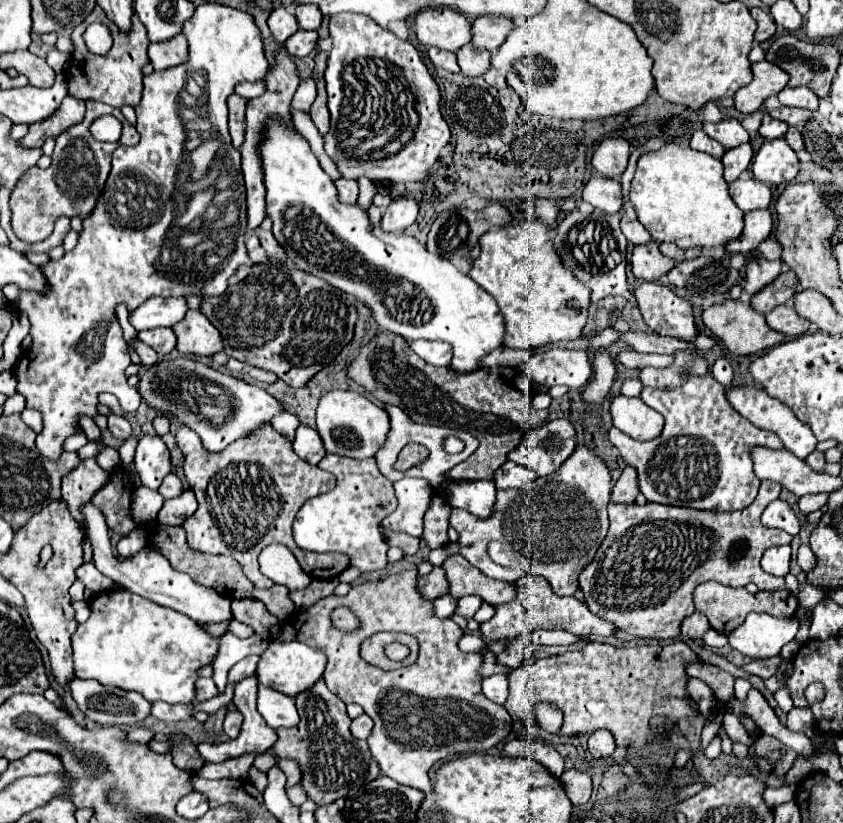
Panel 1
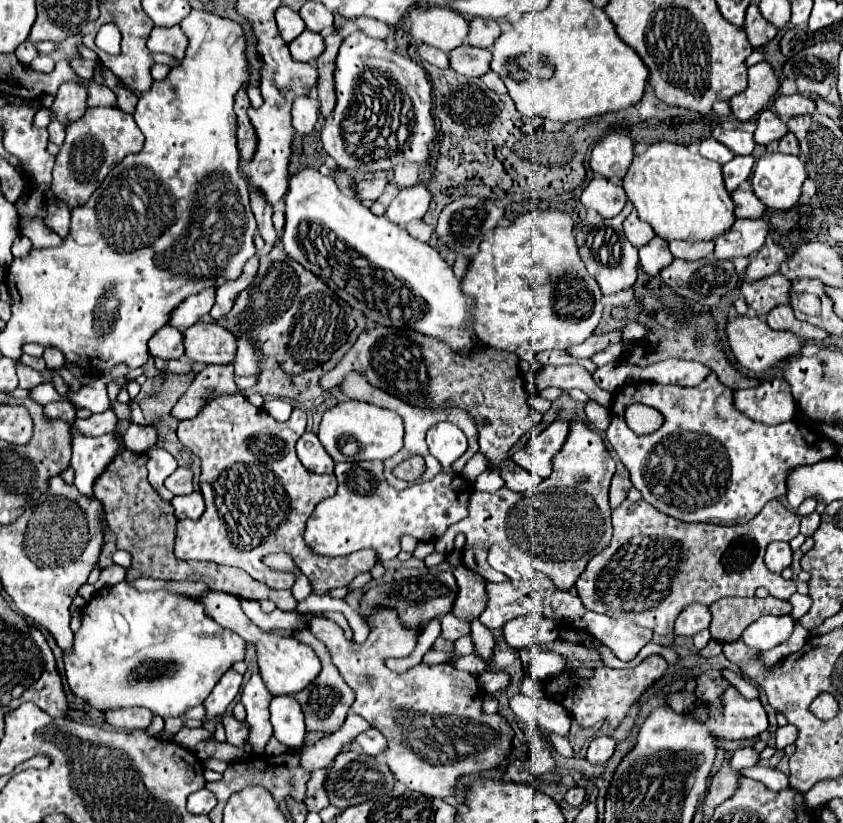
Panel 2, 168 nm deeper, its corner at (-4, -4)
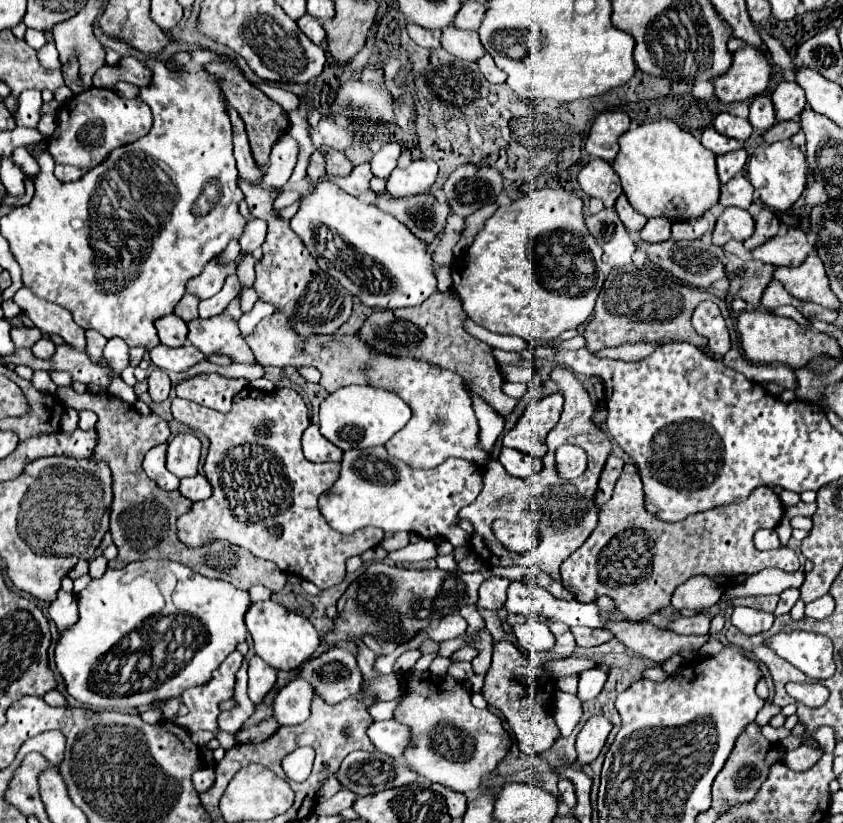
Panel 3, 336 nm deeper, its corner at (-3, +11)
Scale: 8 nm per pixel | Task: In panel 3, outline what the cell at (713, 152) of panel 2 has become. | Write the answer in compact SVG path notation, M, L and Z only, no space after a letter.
M707 128L701 136L701 144L705 148L709 148L711 152L715 154L727 154L727 152L733 152L733 150L739 150L743 148L743 142L735 140L735 138L729 138L729 136L723 136L719 134L715 128Z

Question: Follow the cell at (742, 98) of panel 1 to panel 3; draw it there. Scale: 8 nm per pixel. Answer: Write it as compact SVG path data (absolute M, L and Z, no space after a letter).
M739 48L733 54L733 66L715 78L715 94L721 102L745 102L759 96L771 78L771 64L761 48Z

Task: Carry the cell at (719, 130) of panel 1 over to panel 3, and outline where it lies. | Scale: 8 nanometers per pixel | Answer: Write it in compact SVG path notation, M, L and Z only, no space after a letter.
M725 112L715 118L713 126L715 126L717 132L721 132L725 136L731 136L735 140L741 140L741 142L745 142L751 136L751 132L753 132L753 128L751 128L751 124L747 120L735 118L735 116L725 114Z

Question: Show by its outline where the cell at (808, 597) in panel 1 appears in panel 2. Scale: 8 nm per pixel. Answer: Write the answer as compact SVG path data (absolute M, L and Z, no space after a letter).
M794 593L788 601L790 601L790 605L792 605L790 617L792 617L794 621L798 621L798 619L810 609L810 603L812 603L812 599L810 599L808 595L800 595L800 593Z

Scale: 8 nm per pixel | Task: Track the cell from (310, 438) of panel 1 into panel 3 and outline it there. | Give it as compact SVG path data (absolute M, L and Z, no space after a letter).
M309 424L309 428L303 432L303 454L311 462L339 462L341 460L341 450L331 444L327 438L321 436L319 426Z

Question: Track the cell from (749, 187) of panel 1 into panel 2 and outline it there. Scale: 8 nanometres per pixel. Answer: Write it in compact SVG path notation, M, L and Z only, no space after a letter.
M736 189L734 193L730 193L730 199L734 201L736 219L760 219L766 211L766 207L762 207L762 201L754 195L754 191Z

